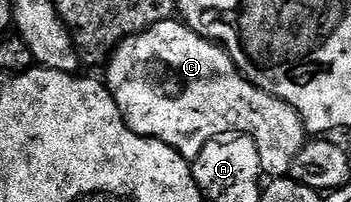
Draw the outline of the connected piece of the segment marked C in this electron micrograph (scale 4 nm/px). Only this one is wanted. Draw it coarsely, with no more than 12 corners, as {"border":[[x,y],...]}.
{"border":[[182,20],[106,62],[123,122],[194,159],[255,141],[268,178],[304,147],[299,112]]}

